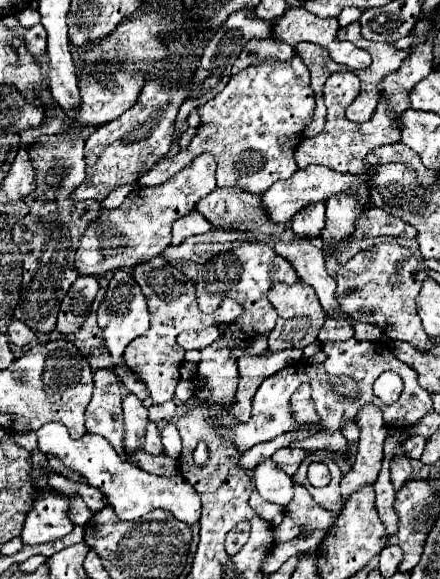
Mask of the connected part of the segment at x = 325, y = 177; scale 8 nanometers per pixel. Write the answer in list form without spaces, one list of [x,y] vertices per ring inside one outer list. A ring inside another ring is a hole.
[[[309,165],[307,169],[301,169],[297,171],[291,179],[285,179],[285,181],[277,181],[269,191],[265,191],[261,195],[261,203],[265,207],[265,213],[267,217],[273,221],[273,223],[287,223],[291,221],[291,217],[303,209],[305,205],[311,205],[311,203],[317,203],[317,201],[325,201],[329,195],[337,195],[341,191],[349,191],[353,193],[361,183],[363,183],[365,177],[355,177],[355,175],[343,175],[343,173],[337,173],[337,171],[331,171],[327,167],[321,167],[321,165]]]

